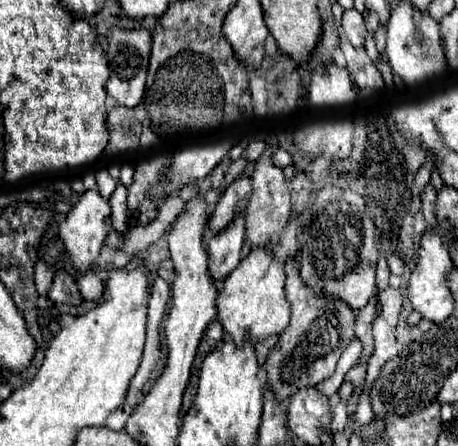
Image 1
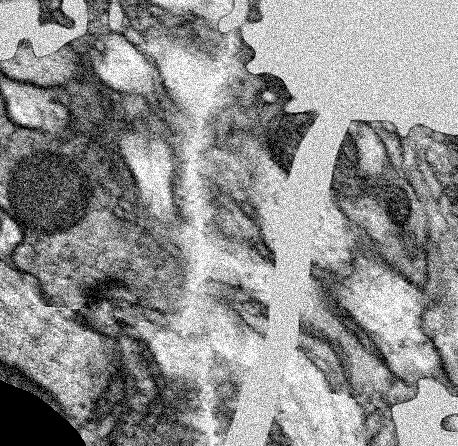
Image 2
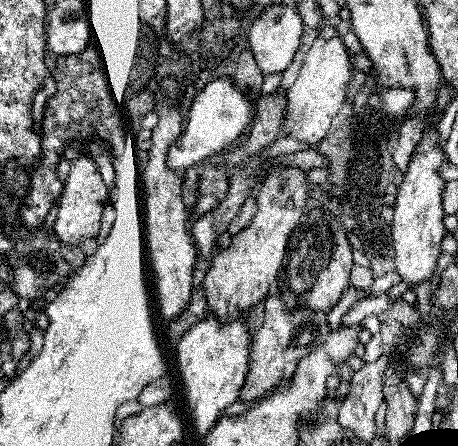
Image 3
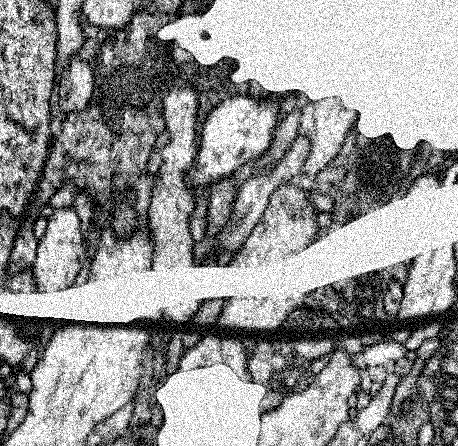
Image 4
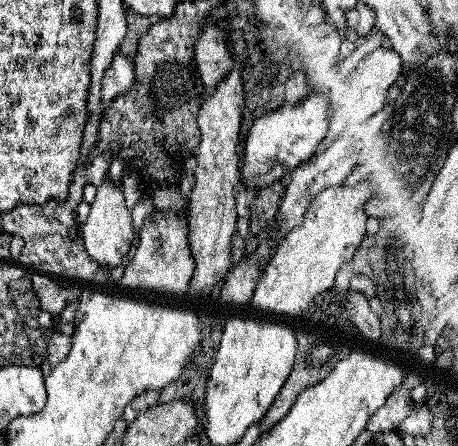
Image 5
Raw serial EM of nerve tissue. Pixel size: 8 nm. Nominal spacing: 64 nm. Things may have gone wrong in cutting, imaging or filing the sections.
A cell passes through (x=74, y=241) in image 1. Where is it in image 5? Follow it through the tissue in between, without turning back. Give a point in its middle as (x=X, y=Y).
(x=109, y=233)

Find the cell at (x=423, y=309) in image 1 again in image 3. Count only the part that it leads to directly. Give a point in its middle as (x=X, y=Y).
(x=418, y=227)

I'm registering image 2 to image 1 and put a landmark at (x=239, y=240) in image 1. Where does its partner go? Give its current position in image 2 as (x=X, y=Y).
(x=244, y=217)

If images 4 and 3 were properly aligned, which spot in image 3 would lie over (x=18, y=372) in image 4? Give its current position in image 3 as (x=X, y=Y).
(x=32, y=307)

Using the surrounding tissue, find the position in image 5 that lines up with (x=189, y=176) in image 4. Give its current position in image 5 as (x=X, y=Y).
(x=227, y=192)

